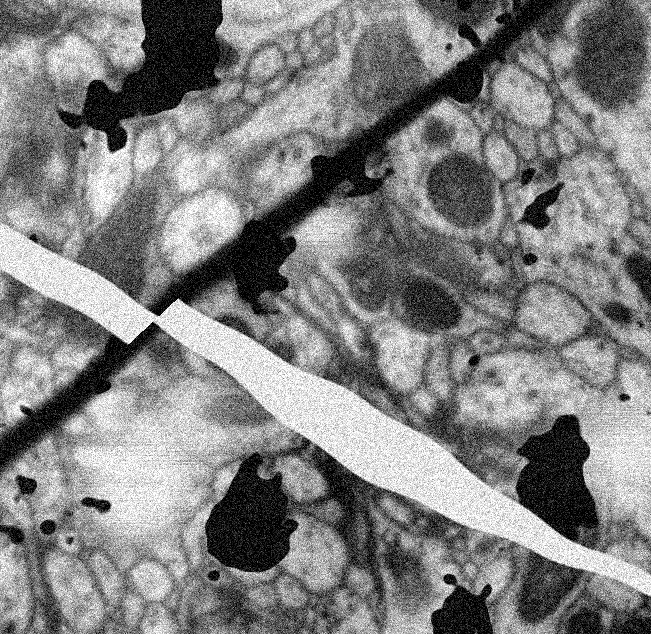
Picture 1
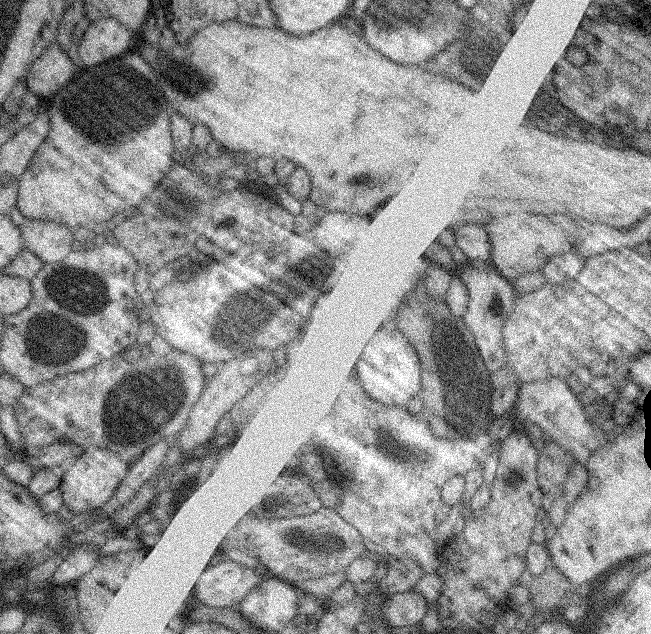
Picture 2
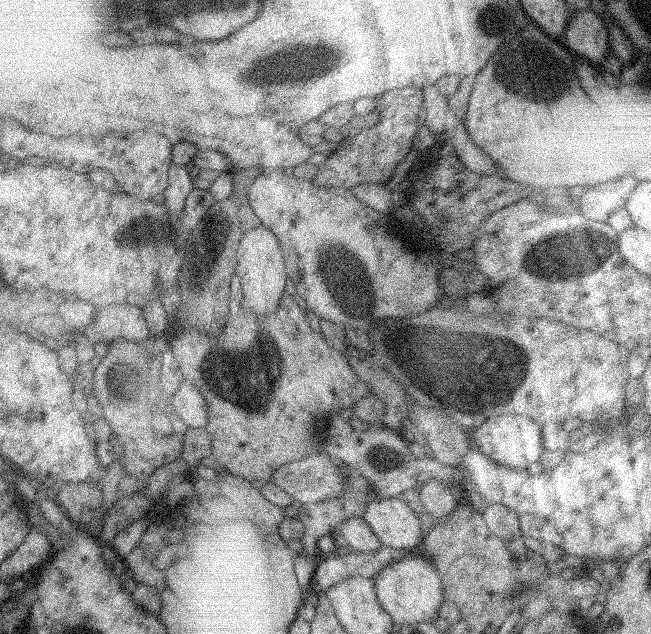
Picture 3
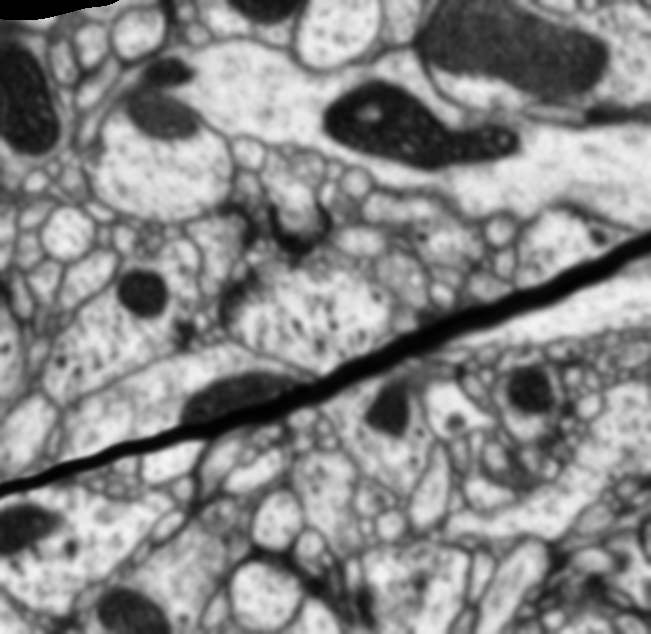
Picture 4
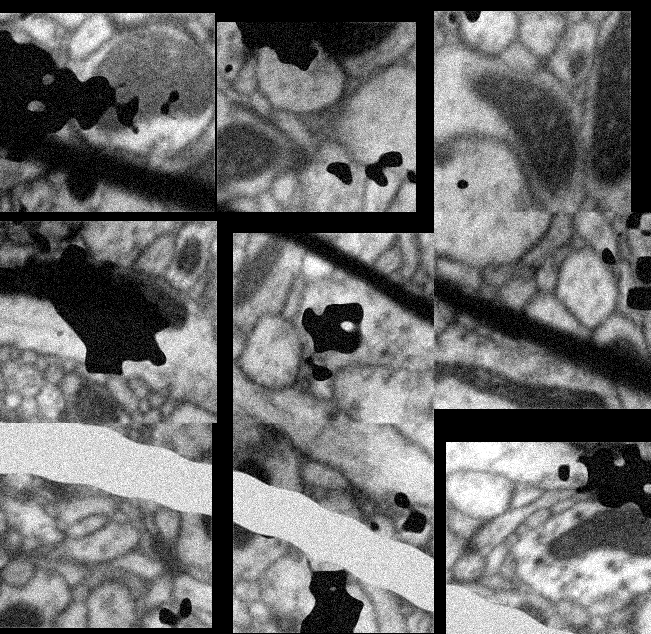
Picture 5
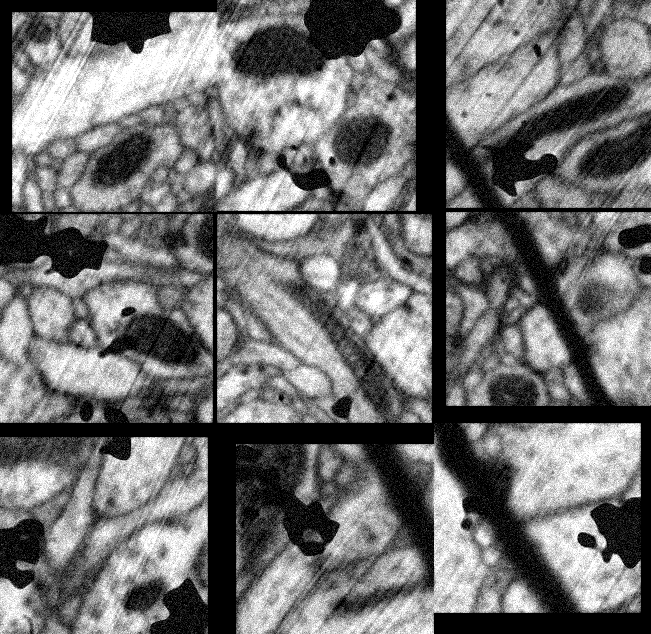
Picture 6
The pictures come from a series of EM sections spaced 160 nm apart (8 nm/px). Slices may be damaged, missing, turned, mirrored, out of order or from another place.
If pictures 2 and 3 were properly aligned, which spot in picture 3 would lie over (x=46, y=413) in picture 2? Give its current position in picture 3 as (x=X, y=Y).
(x=585, y=377)

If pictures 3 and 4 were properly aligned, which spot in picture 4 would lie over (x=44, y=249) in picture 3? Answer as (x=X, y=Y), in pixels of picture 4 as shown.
(x=636, y=289)

